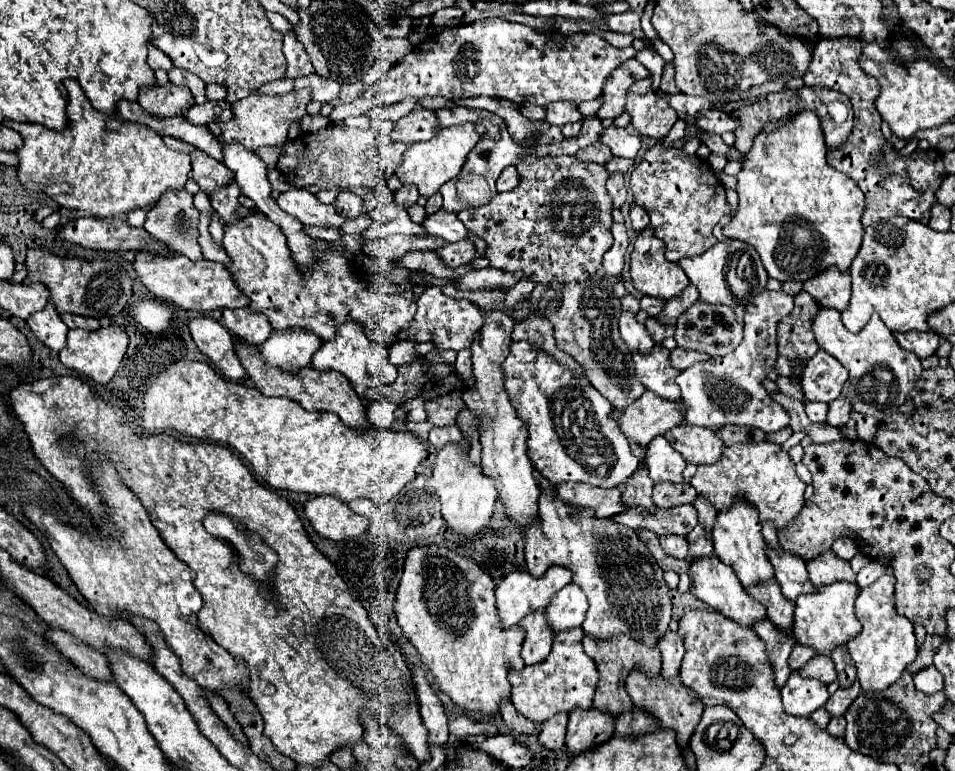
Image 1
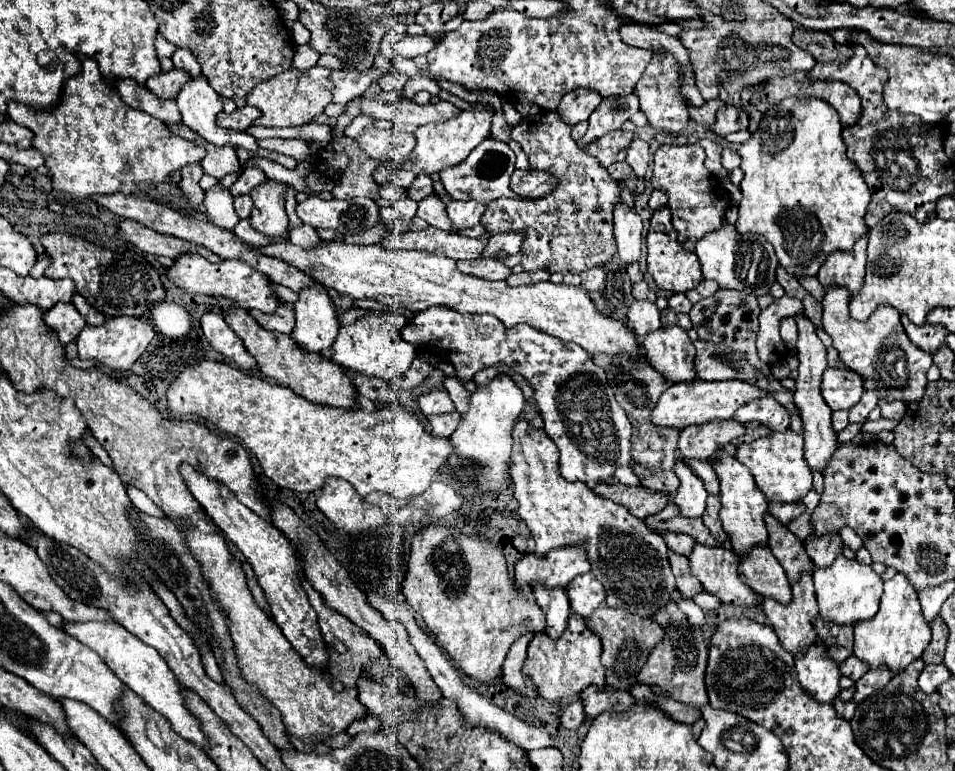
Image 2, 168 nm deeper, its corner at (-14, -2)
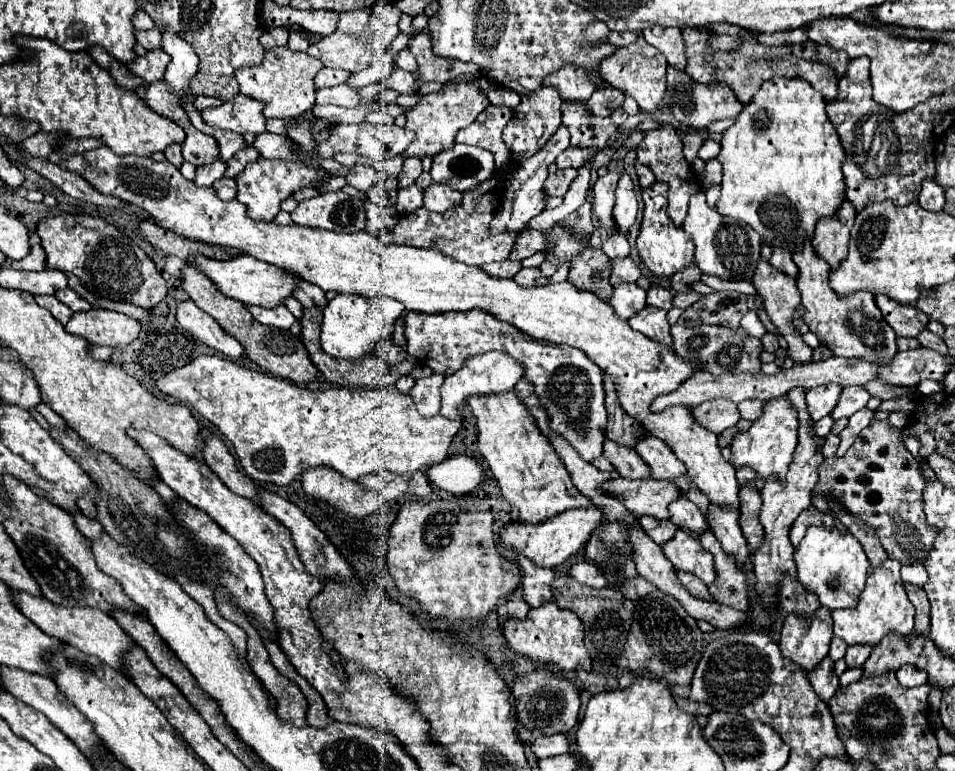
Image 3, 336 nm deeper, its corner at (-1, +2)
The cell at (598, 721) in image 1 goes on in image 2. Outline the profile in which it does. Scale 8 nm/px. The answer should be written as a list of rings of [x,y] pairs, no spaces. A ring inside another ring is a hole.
[[[590,686],[582,692],[582,702],[586,706],[586,716],[594,718],[600,716],[602,712],[624,712],[628,710],[636,700],[628,690],[610,690],[608,686],[604,686],[602,690]]]

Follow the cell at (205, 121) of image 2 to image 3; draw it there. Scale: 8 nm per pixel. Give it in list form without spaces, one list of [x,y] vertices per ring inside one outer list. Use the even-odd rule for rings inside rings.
[[[163,30],[163,50],[171,56],[171,62],[165,72],[165,82],[169,86],[169,94],[183,106],[189,98],[193,98],[191,80],[197,76],[199,58],[195,50],[177,34]]]

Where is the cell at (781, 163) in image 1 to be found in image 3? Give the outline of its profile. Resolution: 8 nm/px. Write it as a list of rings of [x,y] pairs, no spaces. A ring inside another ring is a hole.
[[[781,76],[767,80],[753,96],[749,106],[741,110],[735,124],[723,134],[717,160],[723,166],[717,212],[721,216],[751,224],[769,246],[779,246],[789,252],[803,250],[805,242],[813,238],[817,220],[823,216],[835,216],[841,202],[845,200],[847,186],[841,172],[845,150],[825,114],[825,100],[801,78]]]

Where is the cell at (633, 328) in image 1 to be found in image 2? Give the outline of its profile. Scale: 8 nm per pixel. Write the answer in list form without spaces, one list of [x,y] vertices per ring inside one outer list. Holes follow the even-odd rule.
[[[634,300],[630,304],[630,310],[628,310],[626,318],[640,338],[644,338],[648,332],[654,332],[662,326],[660,324],[660,312],[658,312],[656,304],[646,302],[646,300]]]

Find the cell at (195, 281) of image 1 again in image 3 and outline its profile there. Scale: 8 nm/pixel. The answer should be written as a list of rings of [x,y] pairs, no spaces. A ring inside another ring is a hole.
[[[193,254],[187,260],[187,264],[197,268],[199,272],[203,272],[225,296],[239,300],[245,306],[257,304],[263,308],[275,308],[275,306],[283,304],[283,298],[291,296],[291,292],[295,288],[295,278],[297,278],[297,276],[281,270],[279,266],[261,262],[261,260],[251,258],[251,256],[237,256],[231,260],[209,260],[201,254]]]

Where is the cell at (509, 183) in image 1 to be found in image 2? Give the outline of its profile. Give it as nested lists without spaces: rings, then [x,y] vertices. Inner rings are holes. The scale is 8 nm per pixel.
[[[516,170],[510,180],[510,188],[514,194],[522,198],[542,198],[554,190],[558,180],[554,180],[548,172],[538,170]]]

